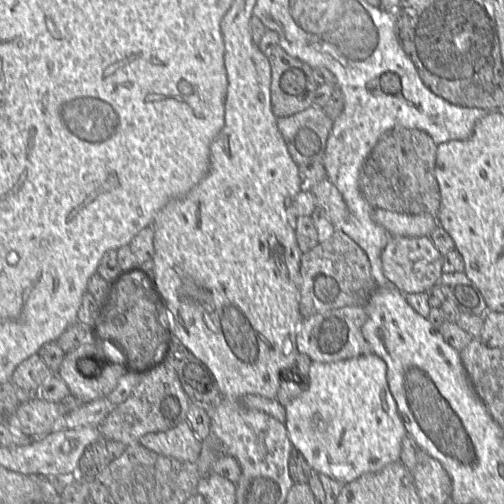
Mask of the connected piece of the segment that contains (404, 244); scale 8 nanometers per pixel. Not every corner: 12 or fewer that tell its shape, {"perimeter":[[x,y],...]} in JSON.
{"perimeter":[[392,236],[384,276],[404,294],[439,282],[443,256],[429,237]]}

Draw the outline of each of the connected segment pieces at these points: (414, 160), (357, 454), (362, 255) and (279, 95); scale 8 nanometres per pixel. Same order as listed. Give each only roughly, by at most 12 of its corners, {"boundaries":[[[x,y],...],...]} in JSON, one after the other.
{"boundaries":[[[393,128],[364,161],[373,209],[437,217],[437,145]],[[374,353],[312,361],[285,406],[314,473],[347,484],[407,430]],[[340,229],[300,259],[303,319],[363,307],[377,288]],[[279,44],[267,53],[271,109],[288,117],[313,105],[313,68]]]}

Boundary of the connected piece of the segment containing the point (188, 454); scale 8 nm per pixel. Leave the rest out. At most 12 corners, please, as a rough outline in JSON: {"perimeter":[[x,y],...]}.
{"perimeter":[[187,421],[139,443],[158,454],[197,462],[202,441]]}

